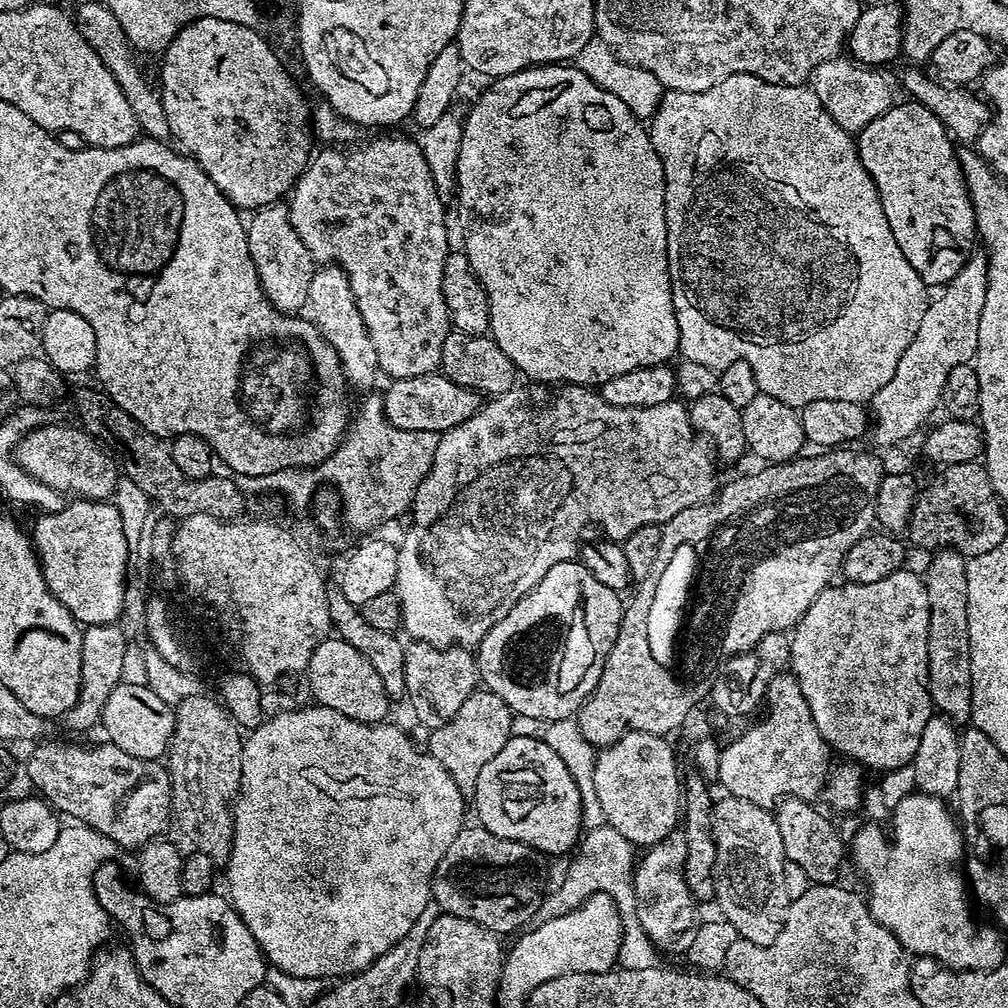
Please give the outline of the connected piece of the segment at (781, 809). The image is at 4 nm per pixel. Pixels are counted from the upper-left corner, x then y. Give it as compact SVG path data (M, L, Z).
M781 800L774 809L774 815L778 822L778 834L782 834L782 850L784 851L784 859L789 865L792 864L808 879L812 884L835 884L838 877L836 871L840 868L840 863L846 860L846 840L840 837L840 832L816 809L815 803L807 800Z

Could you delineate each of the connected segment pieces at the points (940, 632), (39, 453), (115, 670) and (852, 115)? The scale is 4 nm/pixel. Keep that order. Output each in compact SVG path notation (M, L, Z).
M947 546L931 553L932 561L927 561L922 579L926 586L926 598L930 602L930 626L926 638L928 651L928 693L932 707L957 725L964 726L972 719L972 683L970 682L970 618L966 598L966 570L968 560L955 548Z
M49 422L20 439L15 458L26 474L52 489L53 493L69 492L69 497L81 500L107 501L118 481L115 459L83 428Z
M119 623L94 624L83 629L82 638L82 678L78 702L62 717L72 732L88 732L100 724L100 716L104 713L106 698L114 694L114 690L122 682L122 657L125 656L129 641L124 640L124 632Z
M841 54L832 60L818 62L818 66L814 66L810 86L814 94L818 94L818 102L822 102L830 118L834 118L834 122L838 122L842 130L858 134L894 103L891 86L876 72L879 71L875 67L859 63Z

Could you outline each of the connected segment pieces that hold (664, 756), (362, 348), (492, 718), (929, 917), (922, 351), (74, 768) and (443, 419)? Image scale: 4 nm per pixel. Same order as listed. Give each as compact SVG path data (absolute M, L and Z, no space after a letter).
M628 732L596 753L594 794L602 802L607 827L618 830L633 846L651 846L677 831L682 816L682 775L663 736Z
M338 266L317 267L310 282L310 294L306 308L307 311L312 311L310 319L316 325L316 329L340 355L340 362L344 366L344 379L353 389L370 387L380 372L378 358L374 354L374 342L370 342L370 334L362 322L362 316L354 302L350 282L341 268Z
M477 690L470 694L470 698L466 698L466 702L462 702L458 714L454 714L450 722L427 733L428 755L442 762L442 766L448 771L464 797L475 797L478 774L482 774L482 766L486 766L486 762L490 762L490 758L494 758L494 754L498 754L498 750L502 750L502 746L506 746L506 742L513 736L513 715L506 702L498 698L498 694Z
M919 790L902 798L890 816L892 841L888 844L880 826L862 829L857 834L856 841L853 844L851 841L850 864L852 860L853 866L864 875L864 880L868 883L868 909L879 924L892 932L905 953L916 958L929 956L955 972L985 972L987 968L997 968L1005 963L1004 940L1000 937L1002 932L999 927L991 923L976 924L972 917L972 908L968 905L970 888L965 873L956 869L959 864L961 867L965 859L966 840L963 835L960 837L961 825L954 819L953 813L952 816L948 813L944 804L947 803L941 797L928 796Z
M973 251L968 261L948 284L939 289L940 297L929 299L926 314L918 334L906 346L906 354L898 358L898 370L894 378L878 390L870 401L870 416L874 423L870 428L872 440L882 447L900 444L912 436L932 416L936 404L941 403L944 387L954 366L969 363L978 350L978 322L982 318L982 305L986 302L988 258L983 251Z
M40 742L35 745L36 748L32 752L32 757L28 760L28 780L33 784L35 791L39 793L43 799L47 800L57 813L63 814L65 817L71 818L77 824L85 824L94 830L98 830L98 834L102 834L106 838L110 838L116 843L117 849L133 848L139 850L145 844L152 840L163 837L164 832L170 828L172 820L172 787L170 786L170 778L168 777L168 769L163 763L155 760L143 760L142 758L134 758L132 754L126 754L126 750L118 750L118 746L114 746L111 742L103 742L104 744L96 744L93 748L67 748L64 744L44 744Z
M439 371L428 372L425 376L392 380L389 388L382 392L384 416L398 430L415 432L448 432L454 426L466 422L466 418L480 409L482 397L479 392L466 390Z

